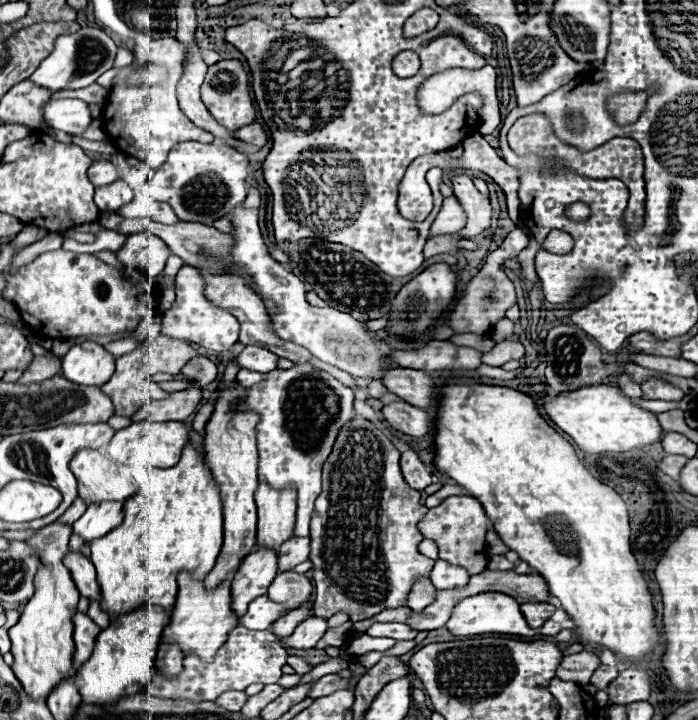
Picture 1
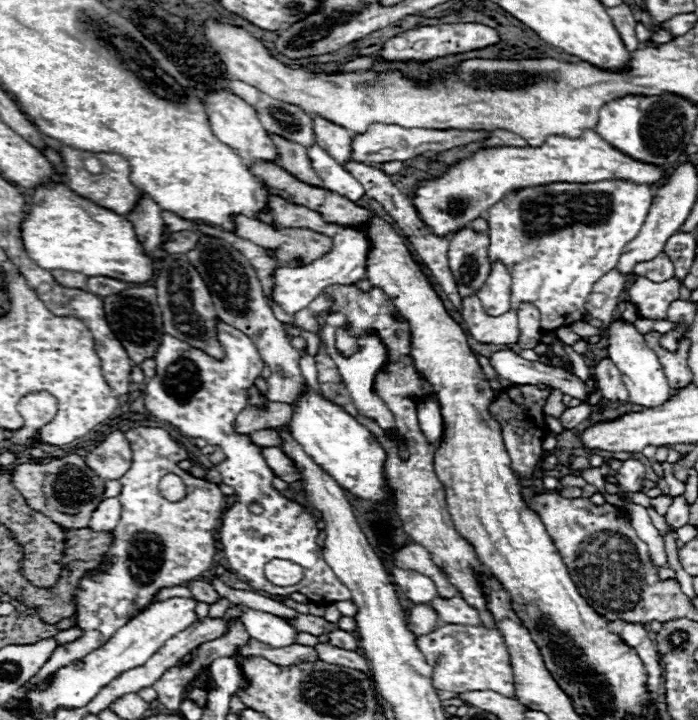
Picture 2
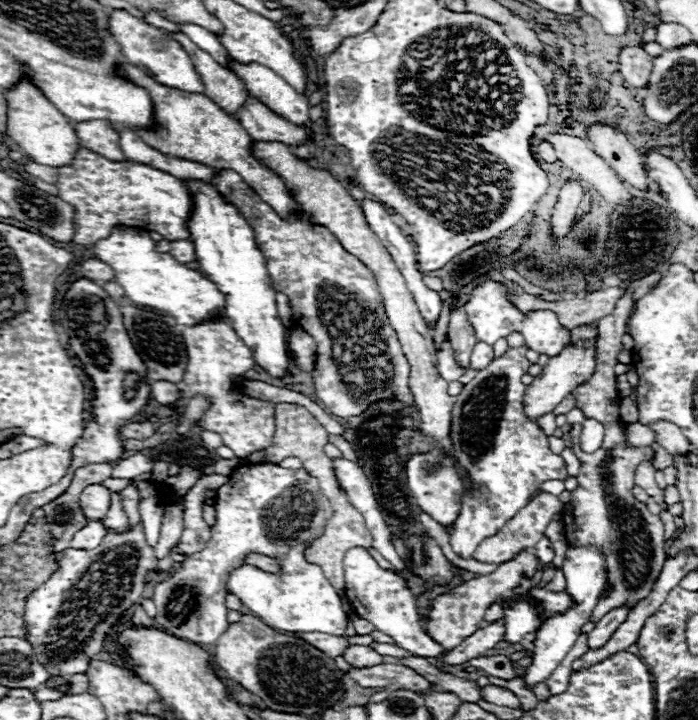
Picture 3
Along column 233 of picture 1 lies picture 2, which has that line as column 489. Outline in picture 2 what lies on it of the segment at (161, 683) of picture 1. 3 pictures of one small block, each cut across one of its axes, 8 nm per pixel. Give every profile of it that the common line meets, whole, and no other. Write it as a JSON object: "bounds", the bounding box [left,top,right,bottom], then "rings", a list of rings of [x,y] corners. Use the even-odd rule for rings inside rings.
{"bounds":[416,624,514,698],"rings":[[[442,624],[430,634],[418,636],[416,646],[424,654],[426,664],[432,666],[434,688],[450,692],[494,690],[502,696],[514,698],[514,674],[510,666],[510,654],[498,630],[488,630],[484,626],[464,628],[464,624]]]}

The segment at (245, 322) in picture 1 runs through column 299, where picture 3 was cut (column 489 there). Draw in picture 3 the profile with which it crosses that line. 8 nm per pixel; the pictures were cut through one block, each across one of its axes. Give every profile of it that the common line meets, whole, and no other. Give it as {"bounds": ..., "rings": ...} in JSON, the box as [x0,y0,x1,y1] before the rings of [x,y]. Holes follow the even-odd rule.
{"bounds":[470,342,494,370],"rings":[[[478,342],[478,344],[474,346],[472,356],[470,356],[470,366],[472,366],[472,368],[482,370],[482,368],[486,368],[492,360],[494,360],[492,346],[488,346],[486,342]]]}

